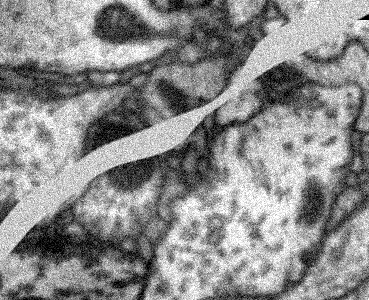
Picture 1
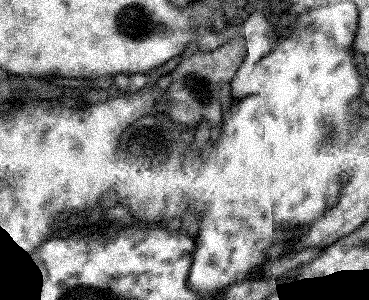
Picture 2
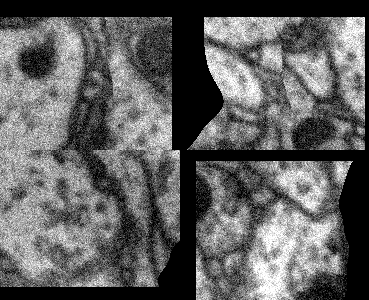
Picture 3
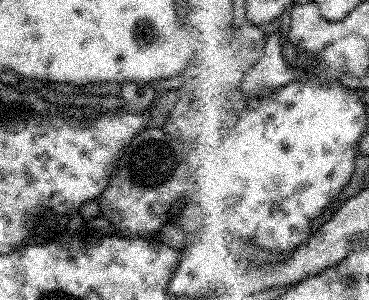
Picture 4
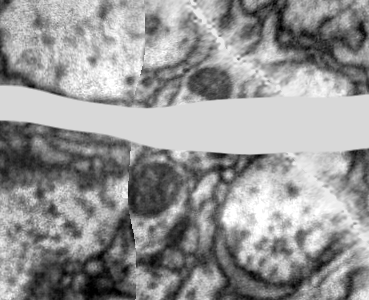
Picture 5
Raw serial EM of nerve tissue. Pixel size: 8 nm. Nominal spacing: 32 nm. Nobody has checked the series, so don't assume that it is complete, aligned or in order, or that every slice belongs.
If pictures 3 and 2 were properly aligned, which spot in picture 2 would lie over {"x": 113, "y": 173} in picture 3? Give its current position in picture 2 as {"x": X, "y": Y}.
{"x": 345, "y": 196}

